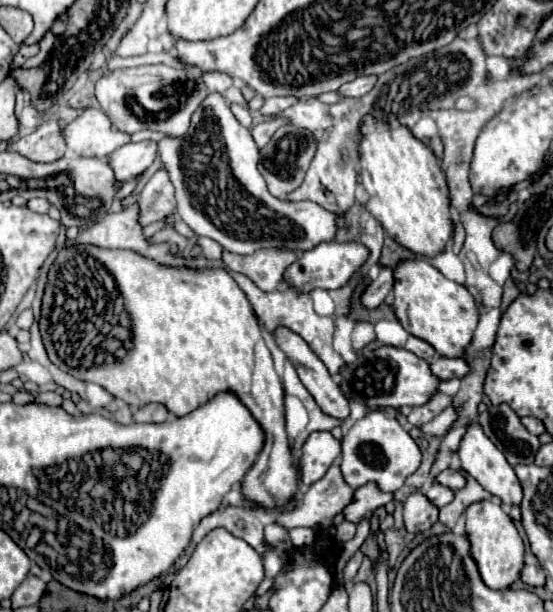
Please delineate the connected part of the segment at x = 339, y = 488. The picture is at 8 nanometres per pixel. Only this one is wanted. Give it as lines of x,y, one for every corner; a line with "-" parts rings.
334,463
328,473
310,485
306,495
302,497
300,507
290,513
278,515
276,523
292,529
292,527
310,527
310,529
328,529
334,525
334,517
344,511
346,505
354,501
354,489
344,483
338,463

